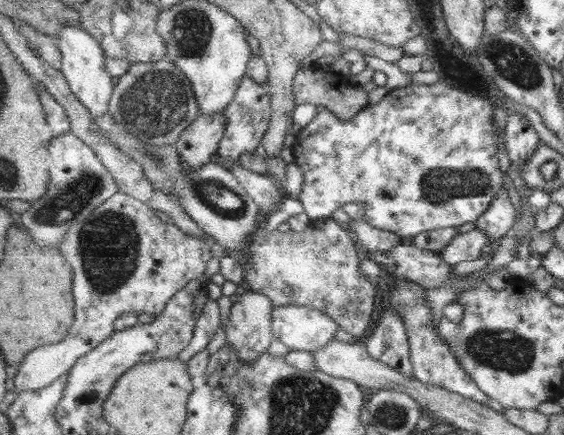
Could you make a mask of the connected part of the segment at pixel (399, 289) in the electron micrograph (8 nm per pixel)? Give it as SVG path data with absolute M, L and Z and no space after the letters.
M398 277L394 278L394 291L390 297L391 306L394 306L396 314L407 326L408 358L410 358L410 365L412 365L413 377L424 384L439 386L448 392L455 392L474 402L486 404L487 396L458 365L458 361L450 353L450 347L436 335L436 324L431 322L432 311L425 305L426 290L416 283Z

